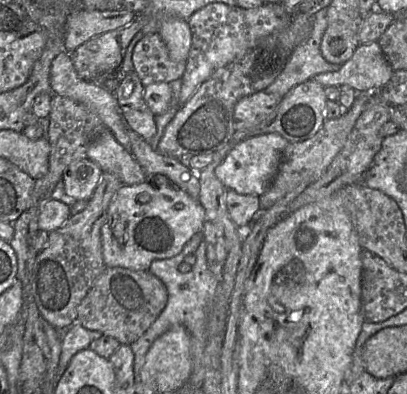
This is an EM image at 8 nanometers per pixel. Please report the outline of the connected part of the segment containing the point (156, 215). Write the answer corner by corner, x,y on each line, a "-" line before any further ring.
151,176
143,183
122,185
113,196
105,223
101,227
102,256
106,267
122,267
135,271
148,270
154,260
177,255
196,233
203,232
205,211
198,200
179,189
164,176

